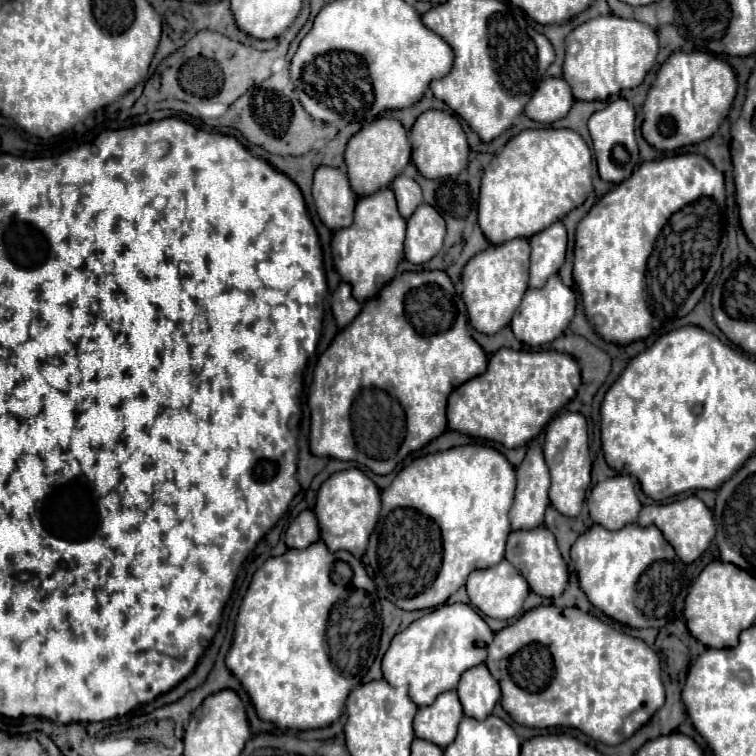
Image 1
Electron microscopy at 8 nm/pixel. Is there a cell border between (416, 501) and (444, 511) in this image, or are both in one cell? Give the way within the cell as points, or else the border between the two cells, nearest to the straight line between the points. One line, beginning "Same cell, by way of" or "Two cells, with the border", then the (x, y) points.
Same cell, by way of (429, 500)

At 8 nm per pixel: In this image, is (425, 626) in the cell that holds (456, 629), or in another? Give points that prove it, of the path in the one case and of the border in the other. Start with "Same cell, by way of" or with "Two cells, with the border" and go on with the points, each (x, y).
Same cell, by way of (442, 623)

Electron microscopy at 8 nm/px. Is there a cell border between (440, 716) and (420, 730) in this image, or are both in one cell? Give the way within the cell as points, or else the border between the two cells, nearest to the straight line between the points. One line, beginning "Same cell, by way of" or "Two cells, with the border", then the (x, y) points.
Same cell, by way of (432, 726)

